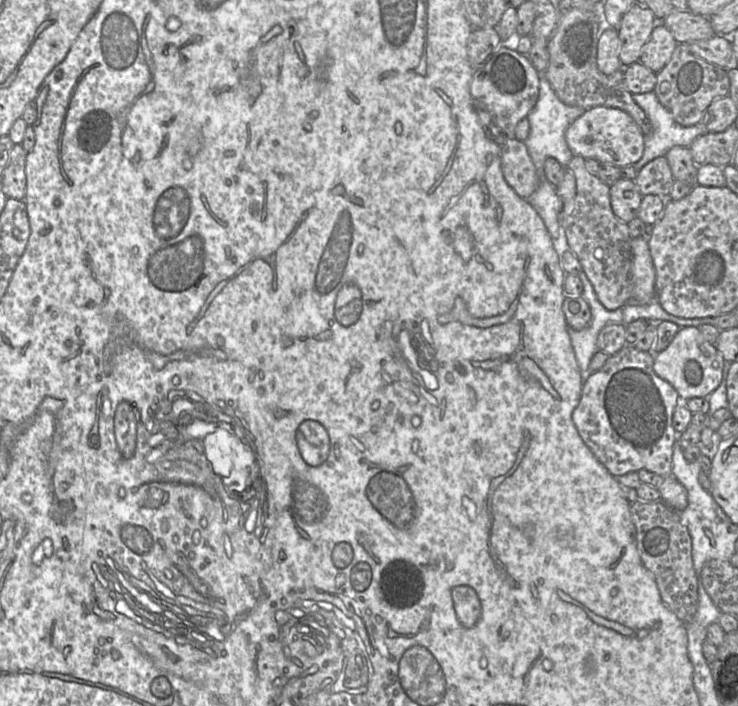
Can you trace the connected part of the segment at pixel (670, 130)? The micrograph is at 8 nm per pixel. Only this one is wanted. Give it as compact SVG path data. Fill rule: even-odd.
M653 91L633 94L633 99L644 110L652 124L651 133L645 135L643 156L632 165L638 172L653 159L665 156L672 147L689 147L698 136L708 132L702 123L693 126L678 124Z

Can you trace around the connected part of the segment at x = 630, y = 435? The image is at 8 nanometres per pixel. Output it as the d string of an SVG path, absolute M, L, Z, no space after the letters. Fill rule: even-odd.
M626 344L611 355L599 370L583 373L584 382L572 414L573 423L584 444L614 477L641 469L662 477L672 475L673 449L679 436L672 419L675 409L683 401L676 389L654 372L654 355L653 352L641 351L632 344Z

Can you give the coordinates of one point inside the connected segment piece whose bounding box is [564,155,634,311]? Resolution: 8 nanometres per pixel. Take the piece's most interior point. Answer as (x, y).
(602, 243)

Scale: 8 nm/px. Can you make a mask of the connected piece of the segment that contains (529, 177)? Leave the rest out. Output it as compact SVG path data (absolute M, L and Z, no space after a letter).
M513 138L501 146L501 167L505 180L527 199L539 186L540 176L524 141Z

